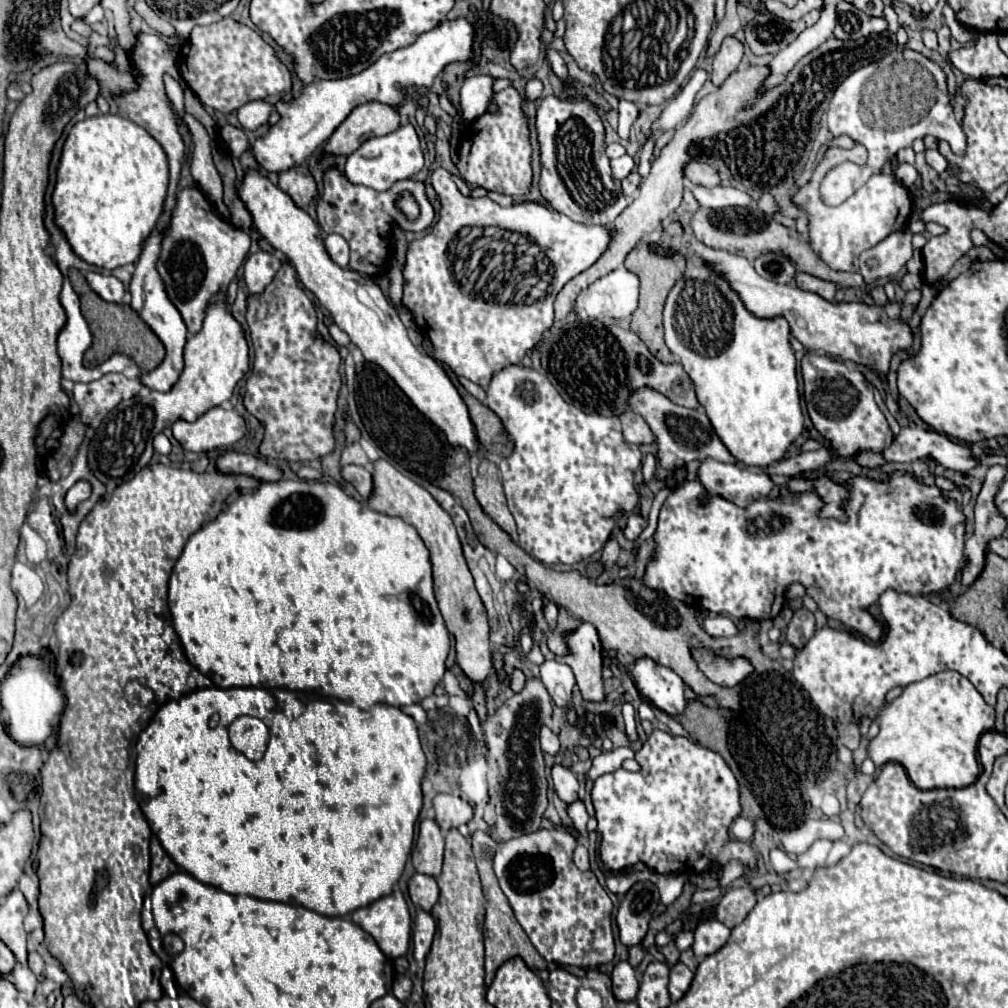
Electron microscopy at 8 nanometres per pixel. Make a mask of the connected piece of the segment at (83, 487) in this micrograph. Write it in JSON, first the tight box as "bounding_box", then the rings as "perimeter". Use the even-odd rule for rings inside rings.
{"bounding_box":[65,481,91,511],"perimeter":[[[87,481],[75,483],[75,485],[69,489],[67,497],[65,497],[67,509],[69,509],[69,511],[75,511],[75,507],[77,507],[81,501],[85,501],[89,495],[91,495],[91,485],[89,485]]]}

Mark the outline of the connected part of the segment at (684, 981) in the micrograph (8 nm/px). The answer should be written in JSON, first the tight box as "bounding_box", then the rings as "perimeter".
{"bounding_box":[669,963,693,1001],"perimeter":[[[677,963],[675,967],[671,967],[671,975],[669,975],[669,993],[671,993],[671,999],[673,1001],[679,1001],[685,991],[689,989],[693,981],[693,971],[683,965],[683,963]]]}

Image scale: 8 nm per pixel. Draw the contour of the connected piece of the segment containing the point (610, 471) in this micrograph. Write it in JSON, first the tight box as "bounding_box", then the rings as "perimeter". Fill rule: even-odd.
{"bounding_box":[487,365,641,565],"perimeter":[[[511,365],[491,379],[487,407],[501,419],[513,441],[513,453],[505,457],[509,469],[499,471],[509,511],[517,523],[519,545],[545,565],[575,565],[601,551],[615,527],[615,515],[619,511],[633,511],[639,501],[633,473],[641,465],[641,451],[639,445],[627,445],[623,441],[619,417],[583,413],[559,395],[545,375],[523,365]]]}

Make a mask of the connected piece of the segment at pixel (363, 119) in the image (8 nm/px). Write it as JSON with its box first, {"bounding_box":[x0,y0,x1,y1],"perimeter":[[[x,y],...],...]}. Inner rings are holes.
{"bounding_box":[319,103,399,159],"perimeter":[[[365,103],[355,107],[351,115],[327,139],[319,159],[325,155],[351,155],[363,141],[387,135],[399,127],[399,115],[393,107],[381,103]]]}

